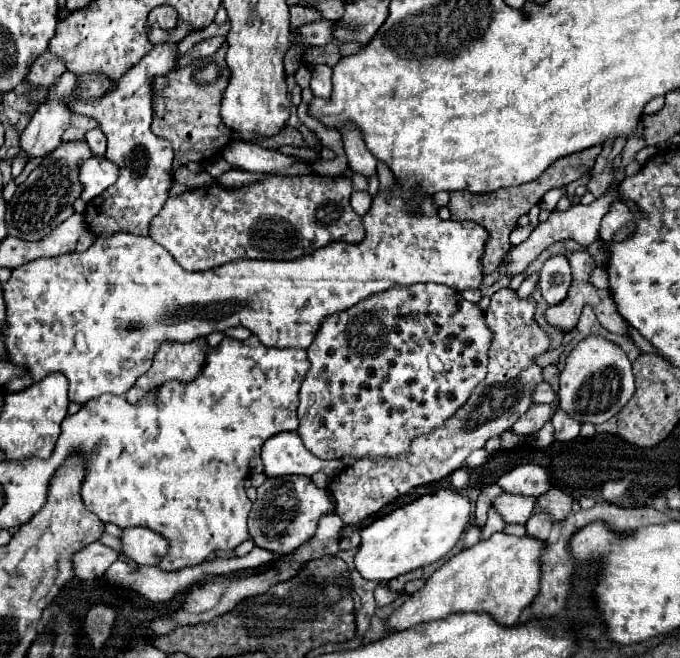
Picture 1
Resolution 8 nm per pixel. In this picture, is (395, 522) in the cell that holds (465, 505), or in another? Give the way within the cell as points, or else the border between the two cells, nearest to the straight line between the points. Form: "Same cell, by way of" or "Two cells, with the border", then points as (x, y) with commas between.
Same cell, by way of (428, 514)

